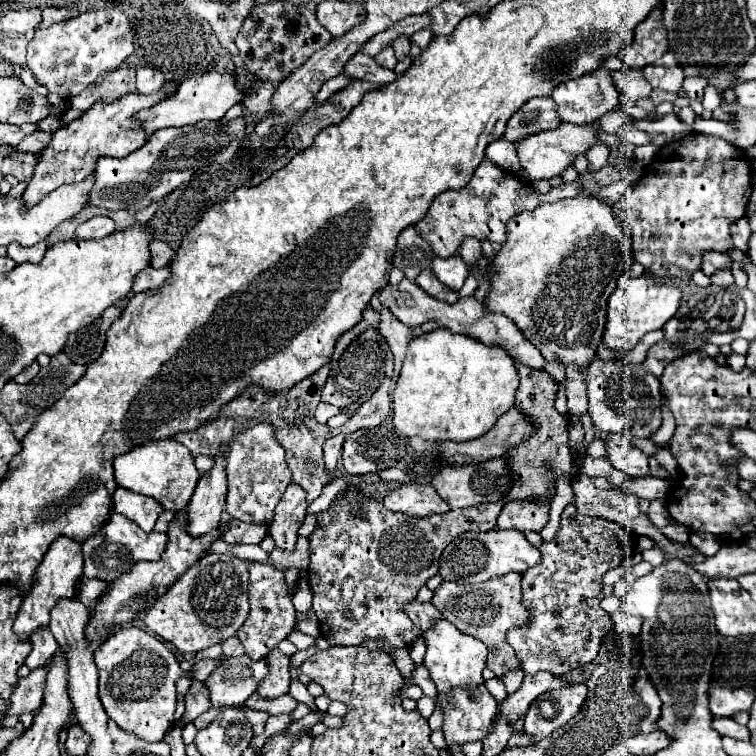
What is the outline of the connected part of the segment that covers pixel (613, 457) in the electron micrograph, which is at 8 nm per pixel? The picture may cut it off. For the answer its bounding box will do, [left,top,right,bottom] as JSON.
[607,434,651,476]

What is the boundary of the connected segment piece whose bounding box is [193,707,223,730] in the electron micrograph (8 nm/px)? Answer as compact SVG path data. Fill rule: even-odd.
M211 707L209 710L202 713L199 717L193 722L197 730L201 730L209 725L215 717L223 710L223 707Z

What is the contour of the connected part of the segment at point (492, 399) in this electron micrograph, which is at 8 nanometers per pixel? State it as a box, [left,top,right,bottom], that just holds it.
[393,328,519,442]

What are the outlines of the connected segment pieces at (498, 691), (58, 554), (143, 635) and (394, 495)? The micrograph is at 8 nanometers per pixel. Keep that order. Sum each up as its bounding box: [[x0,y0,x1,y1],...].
[[485,678,507,700],[13,536,83,638],[95,626,191,742],[383,484,449,516]]

